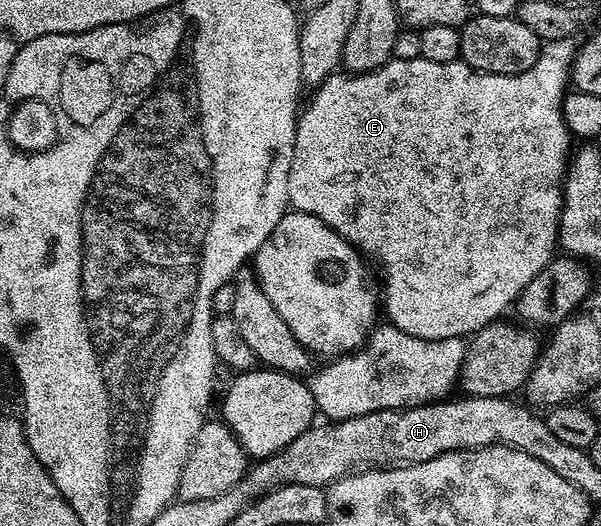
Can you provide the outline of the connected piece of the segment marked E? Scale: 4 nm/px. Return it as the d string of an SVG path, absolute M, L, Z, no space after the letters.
M572 38L563 40L549 40L540 49L538 62L530 66L530 70L522 70L522 74L513 76L503 76L502 74L490 74L489 72L478 72L463 60L454 62L430 62L429 60L398 60L391 59L388 63L376 68L373 72L358 72L349 74L344 70L337 70L328 76L324 82L315 85L312 101L303 105L296 122L296 137L294 138L294 158L290 162L290 178L288 179L288 202L297 212L305 212L330 226L342 238L350 241L360 253L362 253L373 265L380 267L379 283L382 285L382 312L387 323L393 324L398 330L406 334L414 334L414 338L426 338L427 340L441 340L442 338L468 338L480 332L488 324L495 324L501 319L504 311L511 309L515 305L517 298L530 286L530 281L538 275L538 270L542 270L552 261L554 253L558 248L560 239L560 211L564 205L564 177L568 175L568 165L570 163L570 153L574 148L574 137L568 131L564 121L564 94L569 91L570 77L572 75L572 60L576 57L577 41Z

